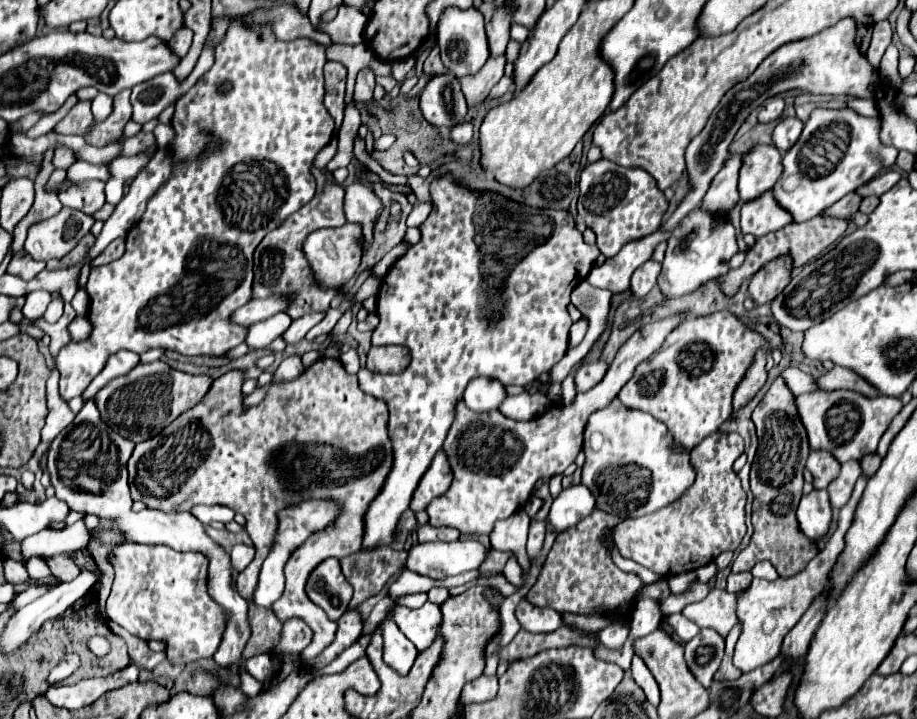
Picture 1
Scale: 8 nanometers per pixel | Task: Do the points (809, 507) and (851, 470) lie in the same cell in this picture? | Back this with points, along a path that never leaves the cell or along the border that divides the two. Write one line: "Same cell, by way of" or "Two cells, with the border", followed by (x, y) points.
Two cells, with the border (826, 489), (829, 494), (829, 501), (831, 507), (833, 508), (833, 511), (835, 513)

